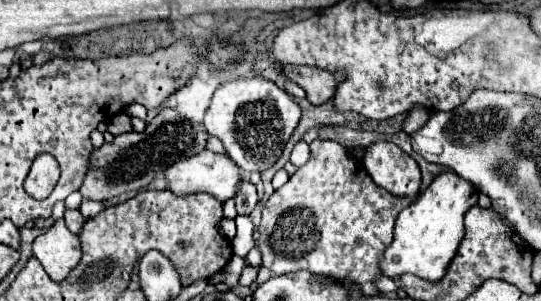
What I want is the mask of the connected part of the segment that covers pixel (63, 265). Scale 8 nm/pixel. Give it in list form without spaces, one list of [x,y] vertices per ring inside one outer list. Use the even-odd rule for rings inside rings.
[[[56,220],[52,228],[48,228],[46,234],[38,236],[34,240],[34,256],[40,260],[48,276],[56,282],[62,282],[62,278],[68,278],[72,268],[82,258],[80,238],[78,234],[72,234],[64,220]]]

